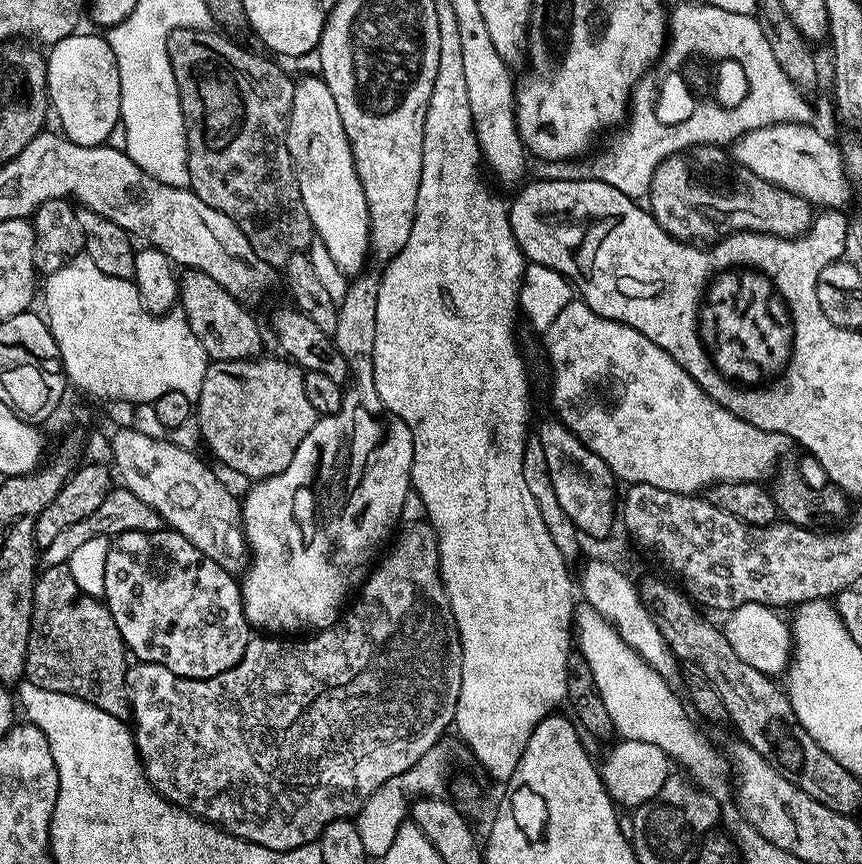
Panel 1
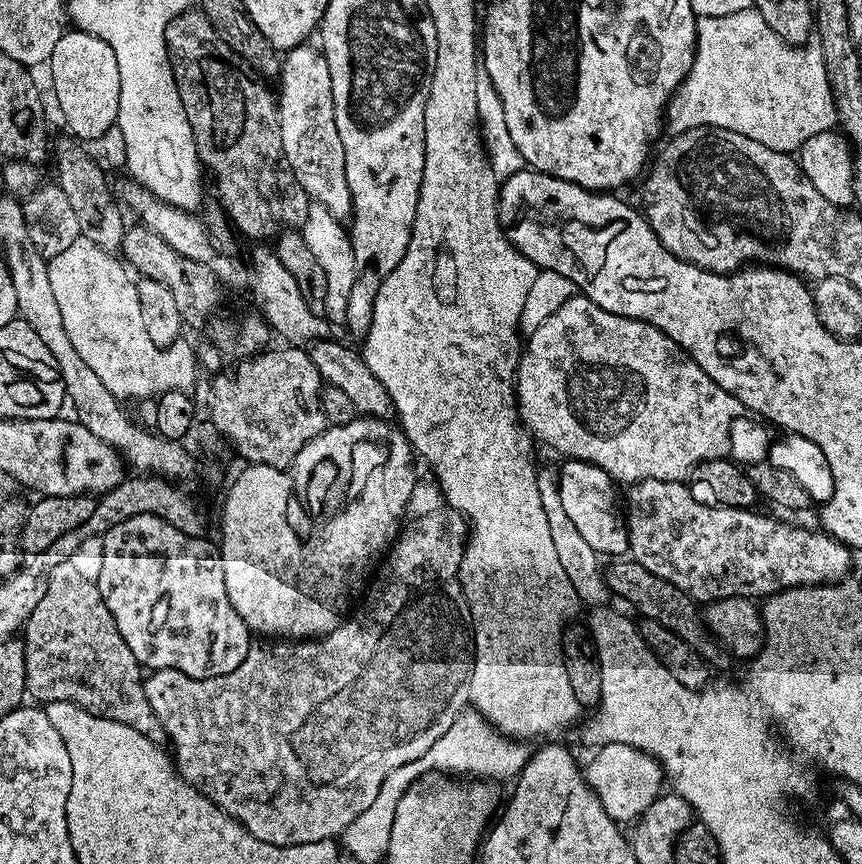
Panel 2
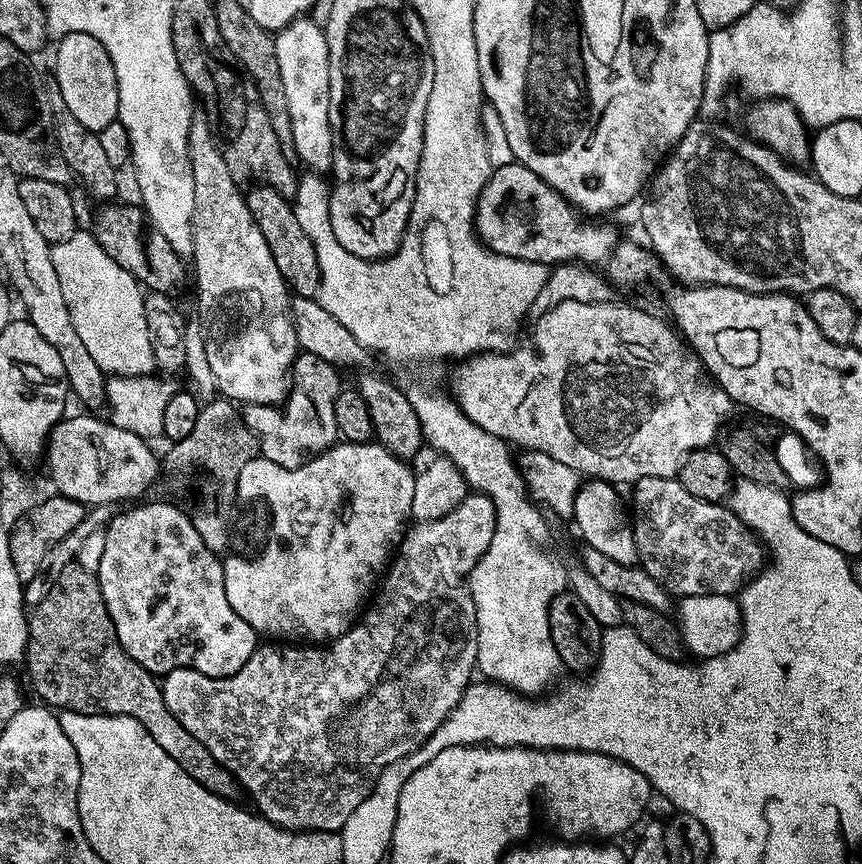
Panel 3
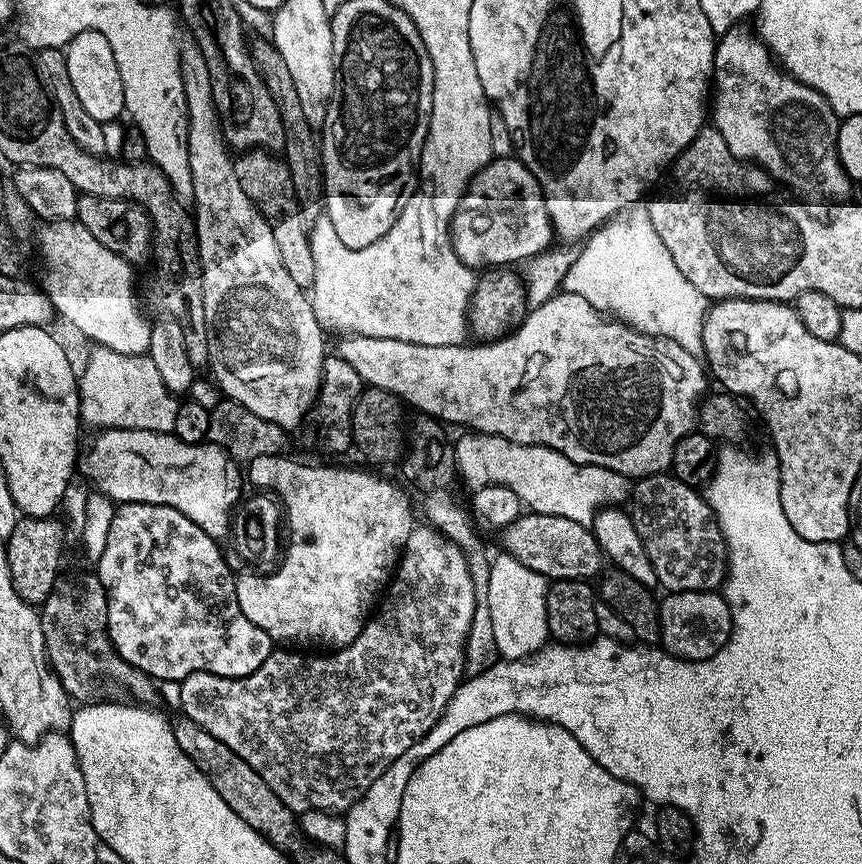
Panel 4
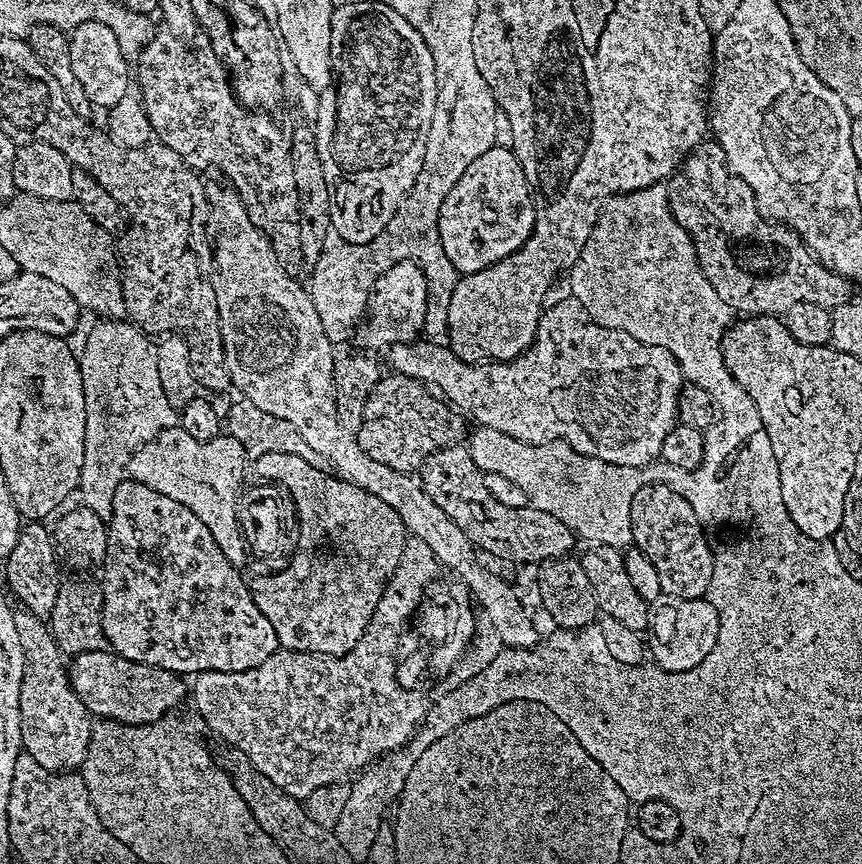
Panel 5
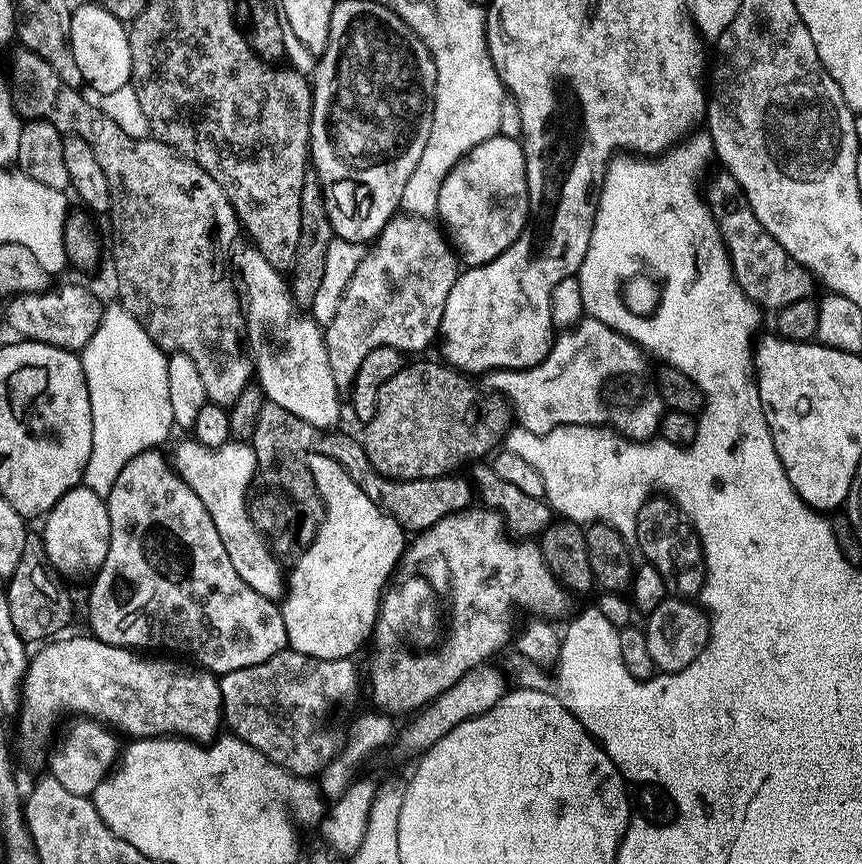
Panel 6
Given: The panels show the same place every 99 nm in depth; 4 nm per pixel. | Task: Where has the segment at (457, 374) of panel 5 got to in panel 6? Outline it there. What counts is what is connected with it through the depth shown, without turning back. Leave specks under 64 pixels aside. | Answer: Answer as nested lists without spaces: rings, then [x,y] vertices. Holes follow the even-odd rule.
[[[584,318],[571,328],[563,329],[553,339],[552,349],[546,354],[546,358],[532,368],[497,370],[491,373],[491,387],[510,405],[515,423],[539,436],[546,435],[558,426],[595,424],[607,426],[619,432],[621,437],[643,442],[657,435],[660,417],[666,411],[654,372],[648,369],[647,359],[649,357],[640,345],[632,343],[627,336],[615,332],[602,322]]]

